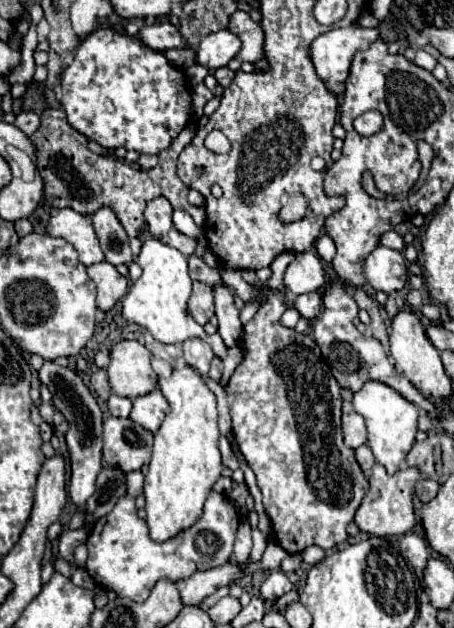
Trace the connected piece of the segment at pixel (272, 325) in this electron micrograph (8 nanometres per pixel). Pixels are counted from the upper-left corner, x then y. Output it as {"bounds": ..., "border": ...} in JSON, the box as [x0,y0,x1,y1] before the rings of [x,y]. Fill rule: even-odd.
{"bounds":[226,289,368,553],"border":[[[270,289],[266,303],[244,325],[244,361],[236,367],[230,383],[226,385],[228,403],[232,413],[232,433],[244,453],[250,469],[256,475],[262,491],[264,509],[272,521],[274,537],[288,553],[300,553],[310,545],[318,545],[324,551],[346,541],[346,527],[354,519],[364,493],[368,491],[368,479],[360,471],[354,459],[354,451],[344,445],[340,429],[340,385],[330,373],[330,367],[322,359],[314,339],[280,325],[280,315],[288,309],[292,297]],[[300,435],[316,435],[316,489],[308,481],[308,465],[302,449]]]}

